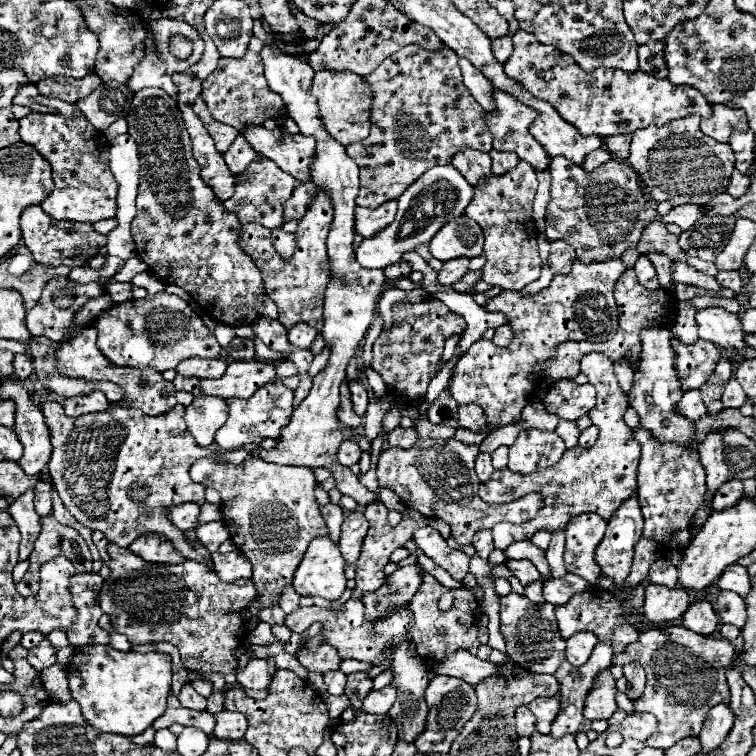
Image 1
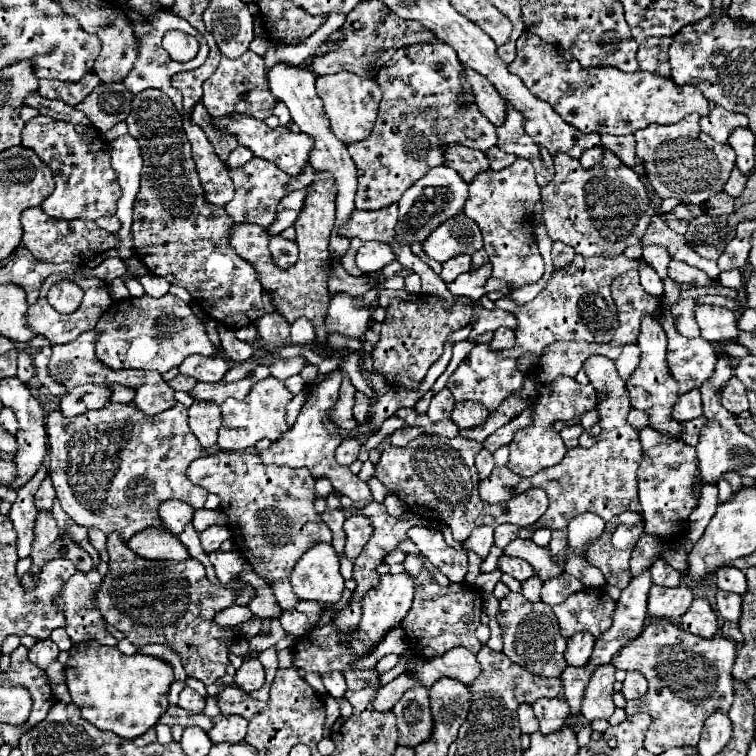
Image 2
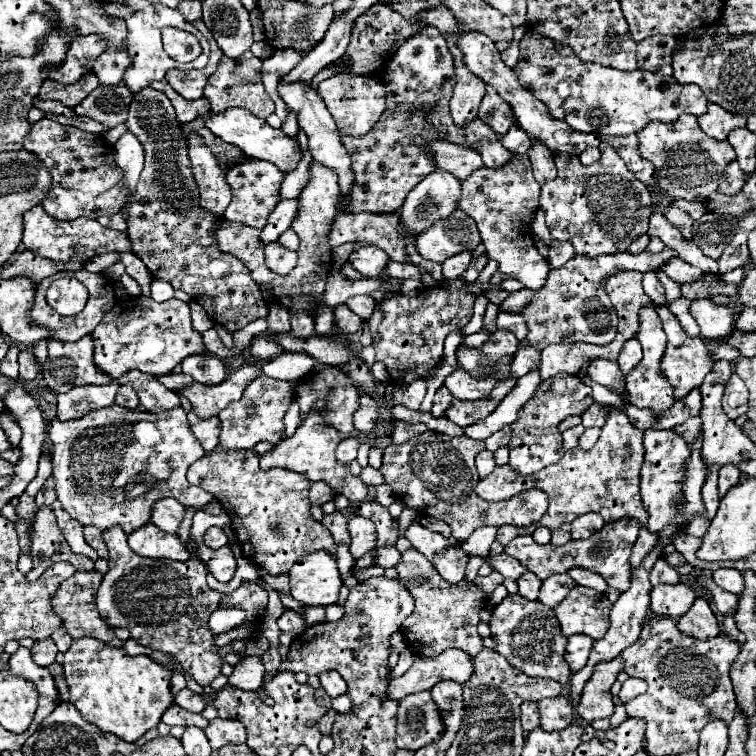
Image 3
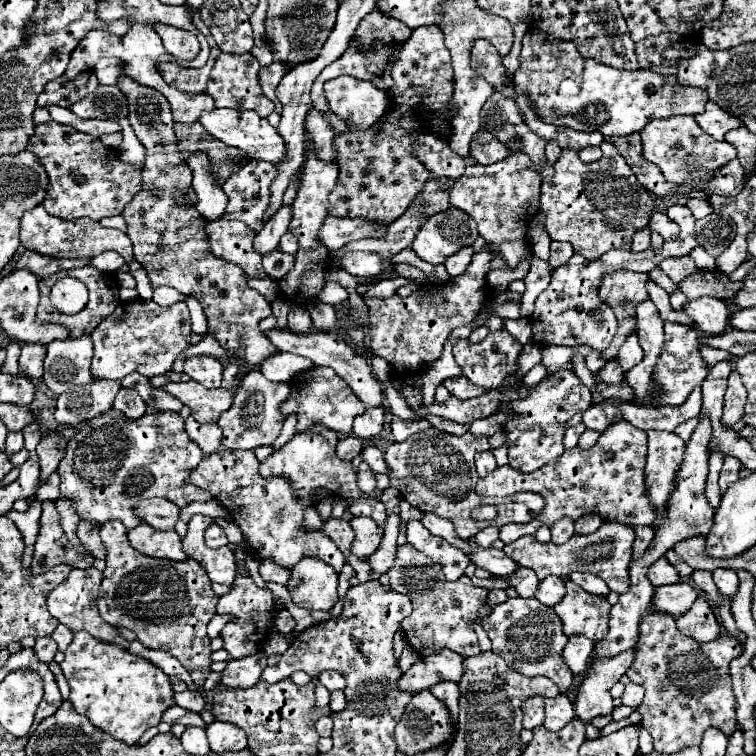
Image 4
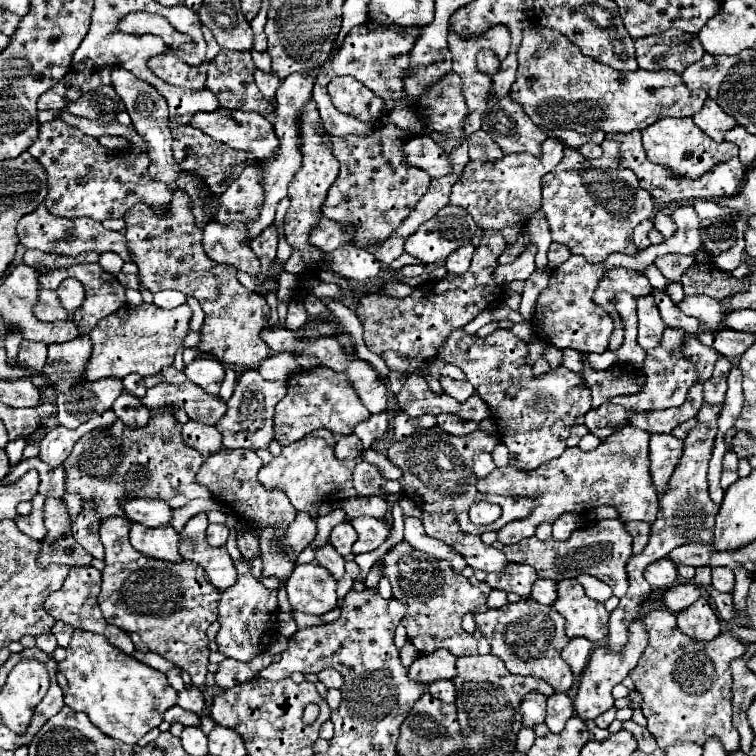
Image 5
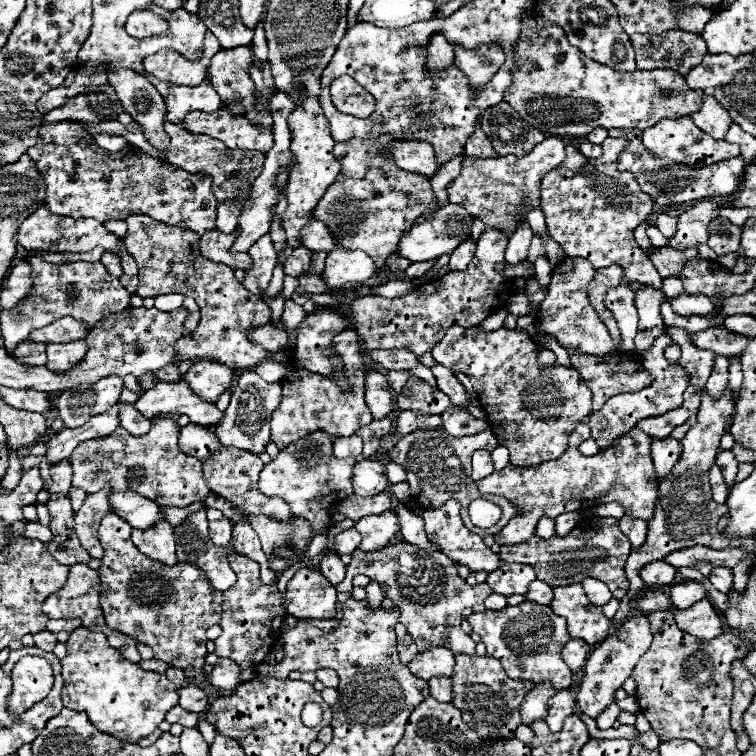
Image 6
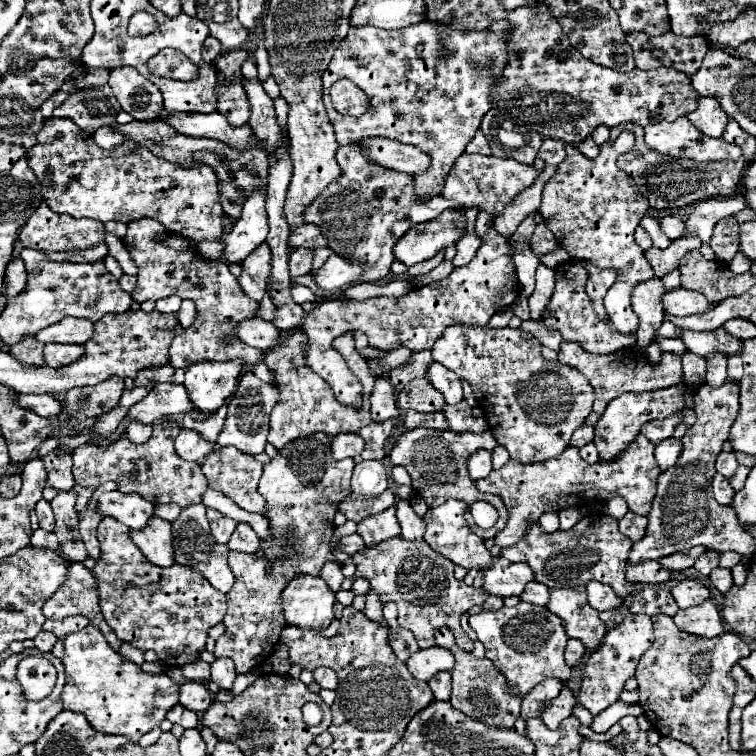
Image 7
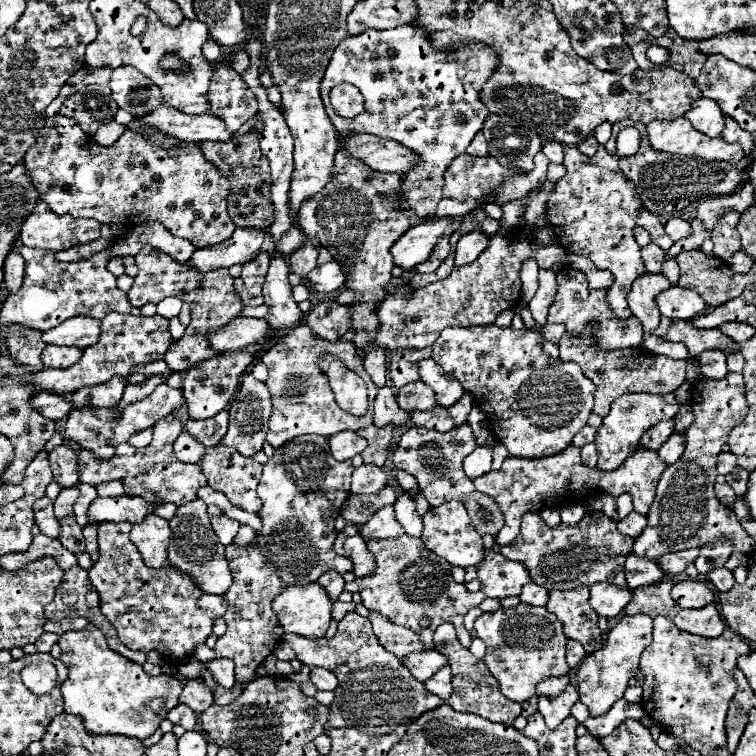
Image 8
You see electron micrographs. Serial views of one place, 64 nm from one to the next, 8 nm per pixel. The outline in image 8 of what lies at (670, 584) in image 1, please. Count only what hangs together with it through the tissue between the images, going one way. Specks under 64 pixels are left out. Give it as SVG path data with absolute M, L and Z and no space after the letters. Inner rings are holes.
M632 552L626 558L624 572L626 572L626 582L628 582L630 590L656 584L664 576L664 572L662 572L662 568L658 568L656 560L638 560L638 556L634 556Z

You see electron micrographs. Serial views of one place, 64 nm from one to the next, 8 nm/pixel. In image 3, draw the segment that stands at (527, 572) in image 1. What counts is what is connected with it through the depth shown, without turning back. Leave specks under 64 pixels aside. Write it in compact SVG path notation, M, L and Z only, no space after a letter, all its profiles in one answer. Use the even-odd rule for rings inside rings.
M504 552L498 554L498 556L494 556L494 558L486 556L486 560L490 562L492 570L500 572L504 578L512 578L512 580L516 580L518 576L522 576L522 574L526 572L526 568L524 568L518 560L514 560L512 556L506 556Z

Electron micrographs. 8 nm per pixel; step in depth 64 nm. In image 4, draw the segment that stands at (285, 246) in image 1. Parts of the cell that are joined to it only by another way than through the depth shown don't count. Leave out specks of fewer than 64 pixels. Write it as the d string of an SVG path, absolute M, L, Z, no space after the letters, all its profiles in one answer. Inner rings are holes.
M276 250L276 252L268 254L268 256L264 256L262 264L264 264L264 272L266 272L270 278L280 280L280 278L286 276L286 272L290 272L290 268L294 266L294 256Z

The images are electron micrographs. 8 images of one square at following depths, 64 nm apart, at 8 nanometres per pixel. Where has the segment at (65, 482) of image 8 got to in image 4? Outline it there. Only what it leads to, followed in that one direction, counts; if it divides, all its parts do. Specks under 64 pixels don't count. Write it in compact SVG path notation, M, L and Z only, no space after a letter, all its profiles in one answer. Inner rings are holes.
M54 472L46 482L42 482L38 486L36 498L40 502L44 502L44 500L58 500L60 498L60 476L58 476L58 472Z

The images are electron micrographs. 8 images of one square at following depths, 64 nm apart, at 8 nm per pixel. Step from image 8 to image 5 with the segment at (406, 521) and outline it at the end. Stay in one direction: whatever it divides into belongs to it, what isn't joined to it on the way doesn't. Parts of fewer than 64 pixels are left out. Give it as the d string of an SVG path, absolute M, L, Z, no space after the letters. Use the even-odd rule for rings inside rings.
M404 516L404 540L406 540L408 544L412 544L416 550L422 550L422 552L432 554L432 556L436 556L436 558L450 560L454 572L462 572L462 568L466 566L464 558L462 558L458 552L454 552L454 550L452 550L450 546L446 546L444 542L426 536L420 518Z

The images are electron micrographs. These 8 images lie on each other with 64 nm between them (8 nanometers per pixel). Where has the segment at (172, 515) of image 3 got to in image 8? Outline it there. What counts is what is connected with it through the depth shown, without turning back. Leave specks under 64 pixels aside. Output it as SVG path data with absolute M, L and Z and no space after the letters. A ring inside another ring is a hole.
M138 496L96 498L88 508L88 524L102 524L102 522L138 524L148 514L152 514L152 506Z

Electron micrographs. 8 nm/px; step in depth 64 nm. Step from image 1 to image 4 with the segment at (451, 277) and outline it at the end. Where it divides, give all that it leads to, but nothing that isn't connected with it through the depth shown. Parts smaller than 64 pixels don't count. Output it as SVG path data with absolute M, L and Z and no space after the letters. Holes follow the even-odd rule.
M468 246L468 248L462 248L462 250L458 250L458 254L452 254L452 256L448 256L448 260L444 262L444 266L446 266L448 274L450 274L452 278L454 278L454 276L460 276L460 274L462 274L462 272L468 268L472 254L474 254L474 250Z

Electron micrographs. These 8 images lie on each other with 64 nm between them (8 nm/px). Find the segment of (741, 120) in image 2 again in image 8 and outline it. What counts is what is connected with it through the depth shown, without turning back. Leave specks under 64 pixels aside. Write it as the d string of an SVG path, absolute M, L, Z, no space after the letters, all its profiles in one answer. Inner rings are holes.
M698 98L694 100L692 108L686 112L686 118L692 122L692 126L710 136L710 138L716 138L720 136L722 128L724 128L724 114L722 110L718 108L718 104L710 98Z

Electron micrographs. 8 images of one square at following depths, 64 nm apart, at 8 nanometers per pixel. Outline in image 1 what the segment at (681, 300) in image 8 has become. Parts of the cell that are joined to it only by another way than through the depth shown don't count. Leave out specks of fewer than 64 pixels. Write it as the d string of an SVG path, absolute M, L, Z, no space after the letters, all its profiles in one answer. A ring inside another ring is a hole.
M706 308L696 312L698 334L702 340L716 344L722 350L740 350L744 348L744 332L736 314L730 314L724 308Z

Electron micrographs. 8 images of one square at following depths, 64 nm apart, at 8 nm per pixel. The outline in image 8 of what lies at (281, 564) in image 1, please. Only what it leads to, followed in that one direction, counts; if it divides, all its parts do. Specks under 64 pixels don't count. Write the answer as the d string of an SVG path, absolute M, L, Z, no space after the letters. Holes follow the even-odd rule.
M218 444L218 446L206 448L206 454L200 460L200 468L208 480L208 486L226 494L226 498L236 508L242 508L246 512L258 512L262 508L262 500L256 496L256 484L260 482L260 476L262 476L262 464L254 462L252 458L242 456L240 452L236 452L230 446ZM330 570L330 572L326 572L326 574L320 576L318 584L322 584L322 588L326 590L326 594L330 594L330 600L336 602L338 596L344 592L344 584L346 584L346 582L344 582L344 578L342 578L338 572Z

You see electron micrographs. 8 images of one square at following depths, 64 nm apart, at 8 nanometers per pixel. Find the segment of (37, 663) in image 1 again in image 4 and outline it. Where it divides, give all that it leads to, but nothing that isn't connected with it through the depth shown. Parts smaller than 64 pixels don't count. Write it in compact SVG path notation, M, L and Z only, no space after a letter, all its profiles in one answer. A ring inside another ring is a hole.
M36 638L36 646L34 646L34 652L36 656L42 660L42 662L52 662L54 660L54 654L58 652L58 646L54 644L52 638Z

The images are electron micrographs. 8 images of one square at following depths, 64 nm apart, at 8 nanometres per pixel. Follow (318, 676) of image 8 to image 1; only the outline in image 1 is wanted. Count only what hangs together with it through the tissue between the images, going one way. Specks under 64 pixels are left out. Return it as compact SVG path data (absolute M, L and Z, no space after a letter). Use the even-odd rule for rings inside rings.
M342 670L326 672L324 682L326 682L326 688L328 688L330 694L340 696L340 694L344 694L344 688L346 688L346 674Z

